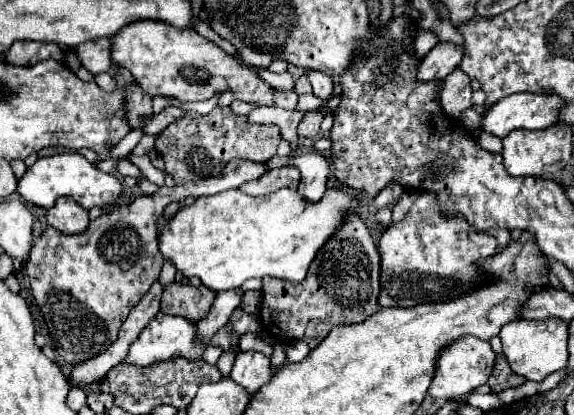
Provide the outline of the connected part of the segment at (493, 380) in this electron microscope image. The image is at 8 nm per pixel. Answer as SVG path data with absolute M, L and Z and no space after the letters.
M496 356L496 362L494 362L494 368L492 368L492 374L488 378L488 386L492 388L494 394L506 390L506 388L516 388L520 384L524 384L526 380L520 380L520 376L516 376L510 368L508 368L508 362L502 360L502 356Z

